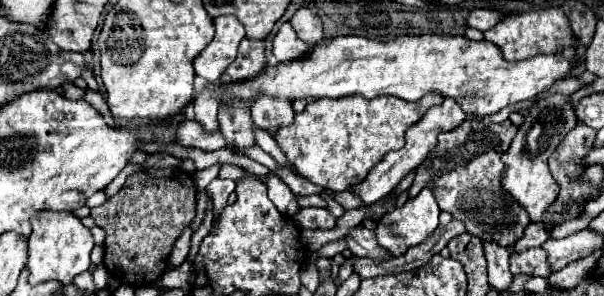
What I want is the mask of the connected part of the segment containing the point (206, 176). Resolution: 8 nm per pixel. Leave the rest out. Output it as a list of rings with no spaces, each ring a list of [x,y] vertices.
[[[217,163],[212,167],[194,172],[193,180],[198,191],[205,191],[208,184],[218,177],[221,166],[220,163]]]

